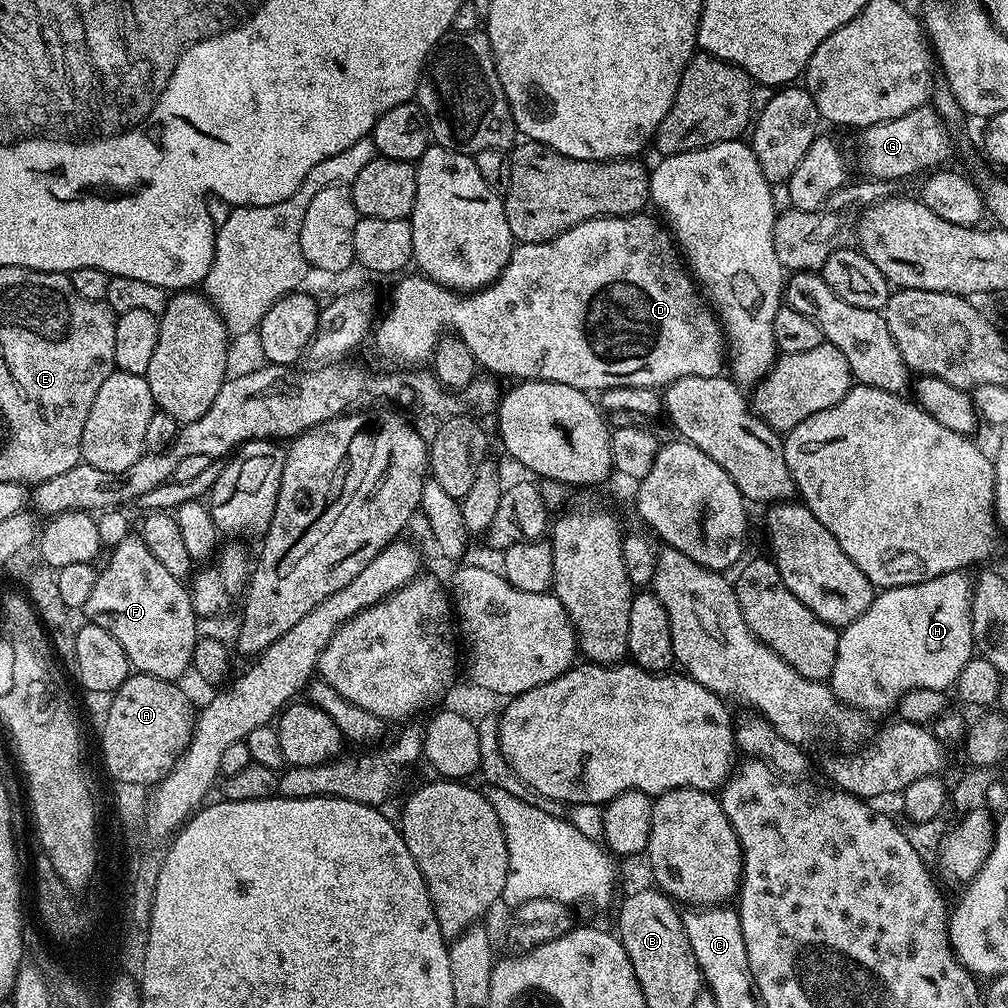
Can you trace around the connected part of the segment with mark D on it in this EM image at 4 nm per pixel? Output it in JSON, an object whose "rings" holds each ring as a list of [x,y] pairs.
{"rings":[[[648,214],[635,216],[595,216],[593,220],[582,222],[562,234],[558,238],[538,242],[537,244],[517,243],[512,249],[508,265],[502,270],[502,274],[493,284],[486,288],[479,288],[477,292],[463,293],[453,292],[450,288],[443,288],[438,282],[423,274],[408,276],[404,274],[392,288],[392,301],[388,309],[375,321],[374,331],[370,341],[376,347],[376,352],[384,360],[389,360],[392,366],[420,366],[423,362],[431,361],[436,353],[438,342],[445,334],[455,334],[466,344],[470,354],[474,354],[477,365],[484,368],[485,373],[493,377],[516,376],[517,381],[525,380],[549,380],[550,382],[562,382],[566,386],[574,386],[589,394],[599,394],[605,388],[614,386],[646,386],[657,390],[672,384],[678,378],[687,376],[701,376],[710,378],[719,376],[726,368],[726,341],[720,327],[720,321],[713,309],[706,303],[701,289],[694,283],[673,237],[659,223],[648,217]]]}

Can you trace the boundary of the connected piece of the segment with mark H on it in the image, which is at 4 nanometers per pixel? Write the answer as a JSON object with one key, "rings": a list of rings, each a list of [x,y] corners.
{"rings":[[[963,571],[910,586],[885,588],[872,605],[838,635],[830,687],[838,699],[859,712],[888,712],[915,688],[951,689],[966,662],[974,658],[972,586]]]}

